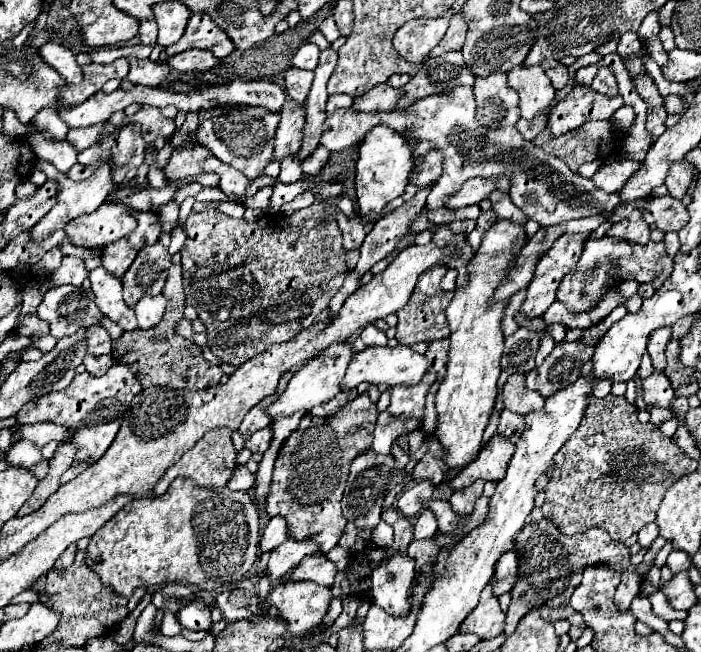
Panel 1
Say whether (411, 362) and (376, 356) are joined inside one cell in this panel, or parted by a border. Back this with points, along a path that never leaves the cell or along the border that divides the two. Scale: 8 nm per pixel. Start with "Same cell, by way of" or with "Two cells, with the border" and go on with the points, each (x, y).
Same cell, by way of (393, 360)

